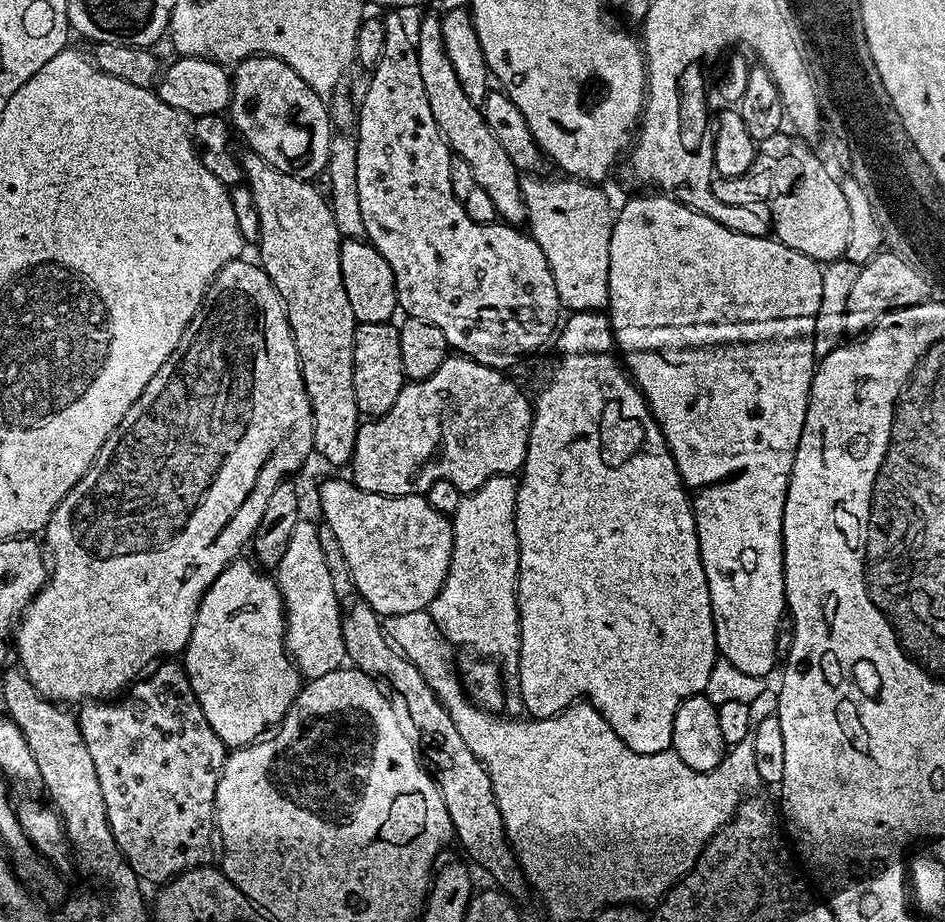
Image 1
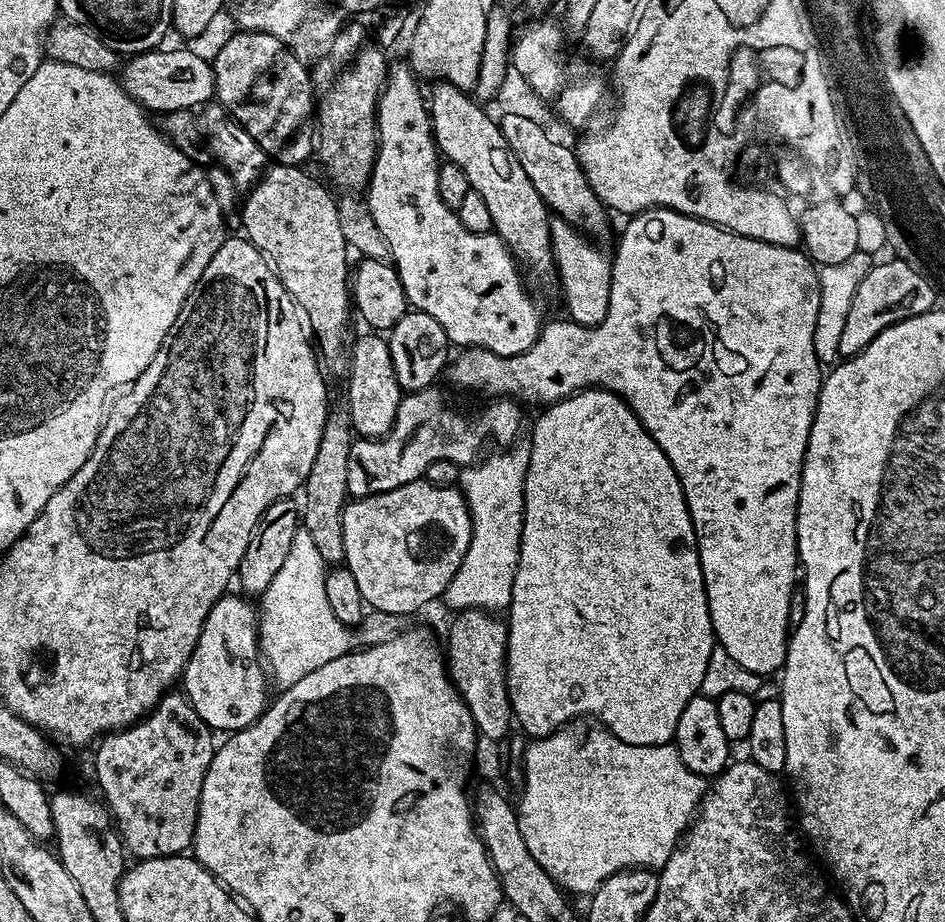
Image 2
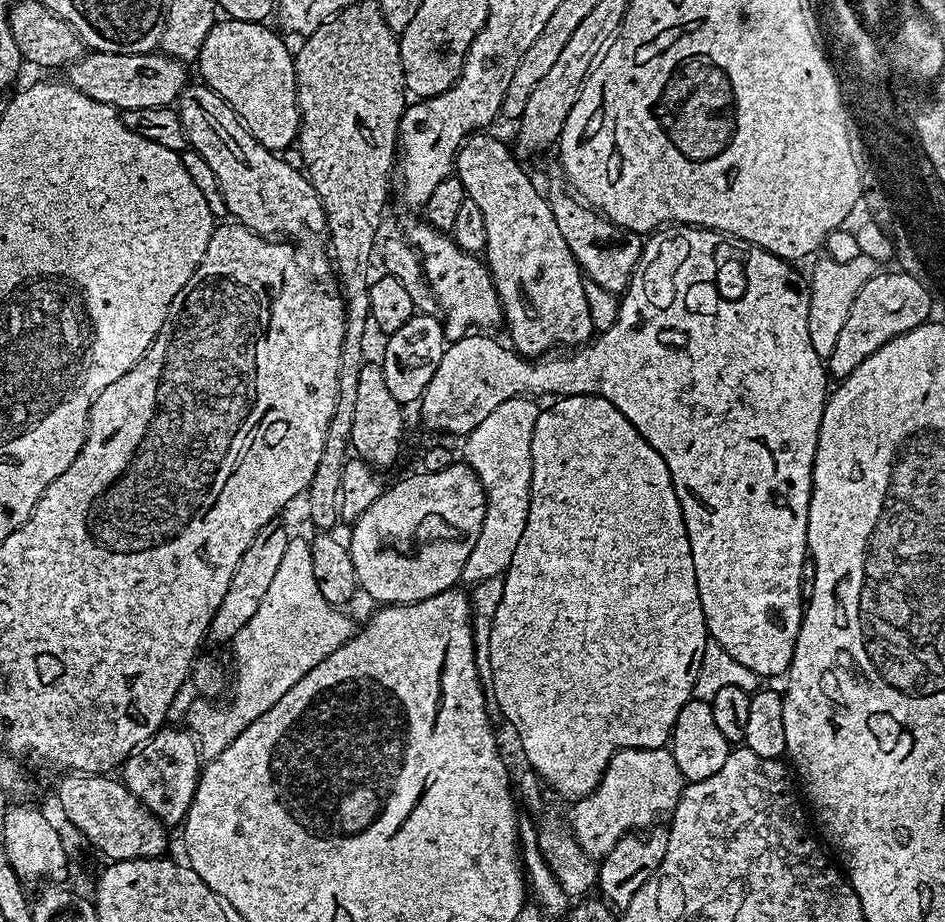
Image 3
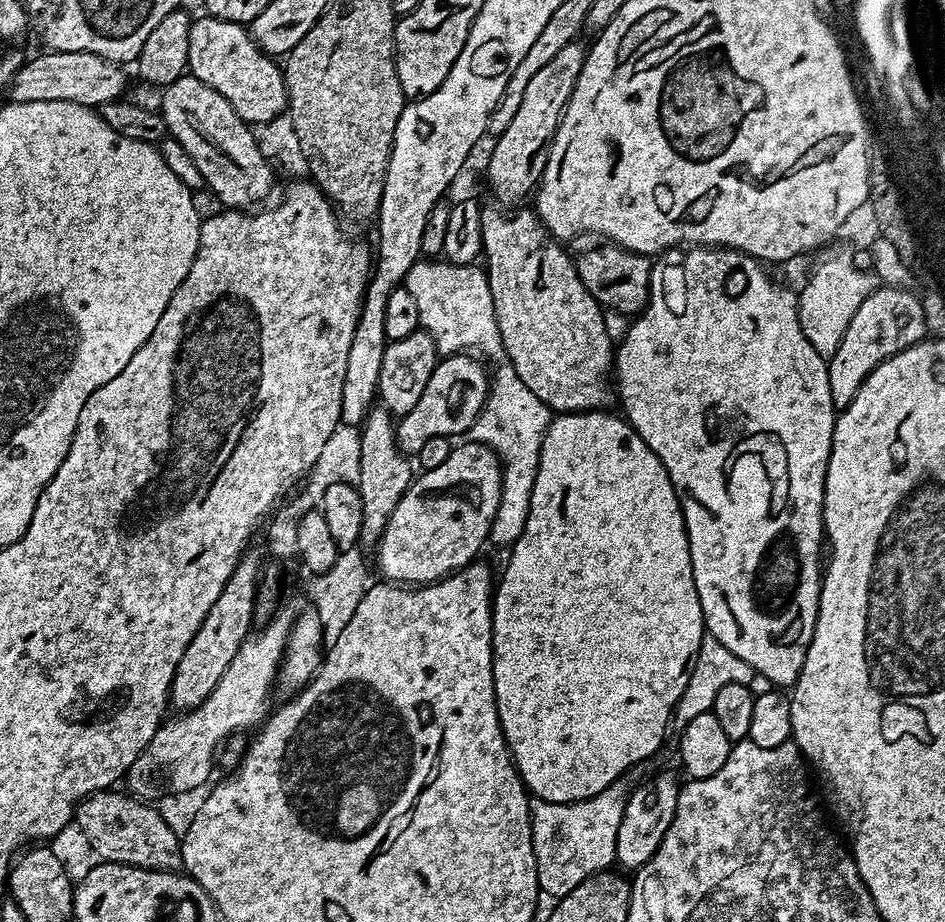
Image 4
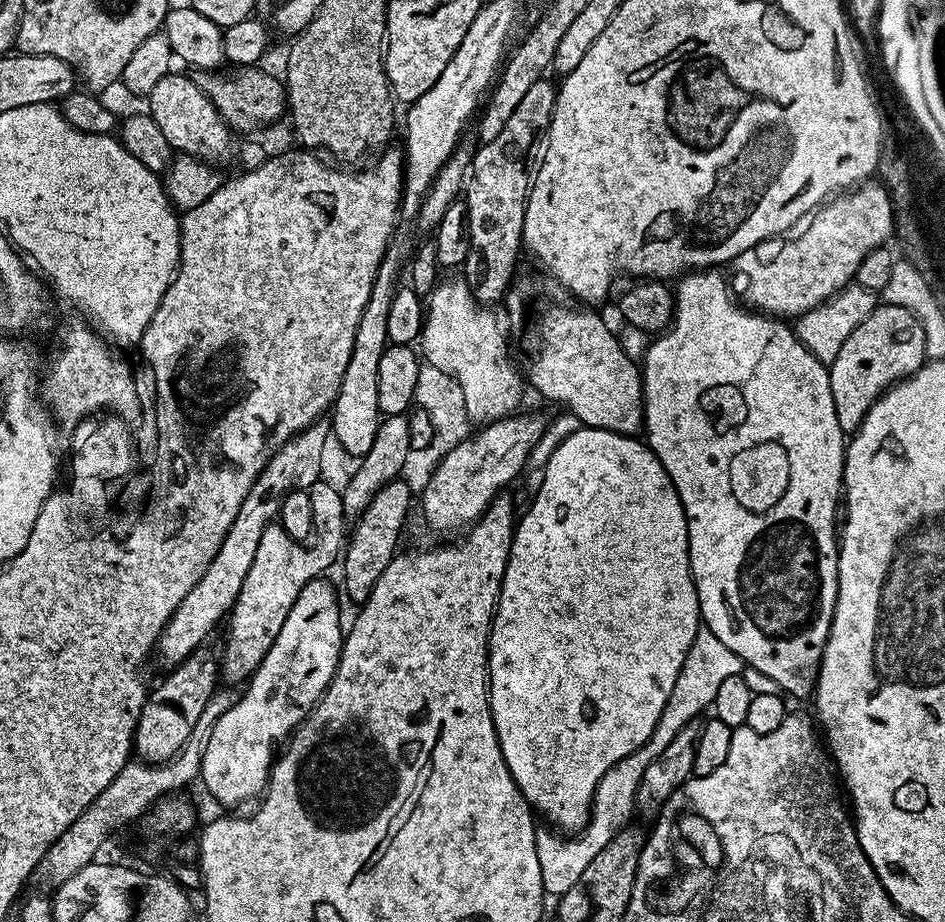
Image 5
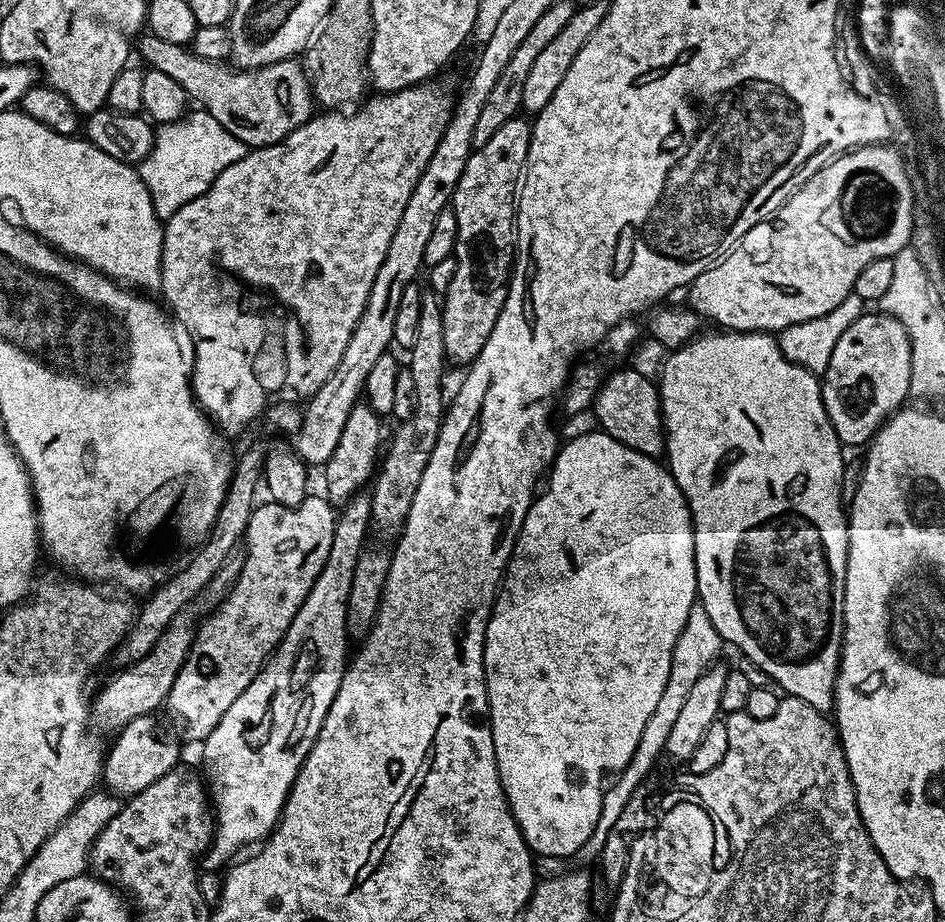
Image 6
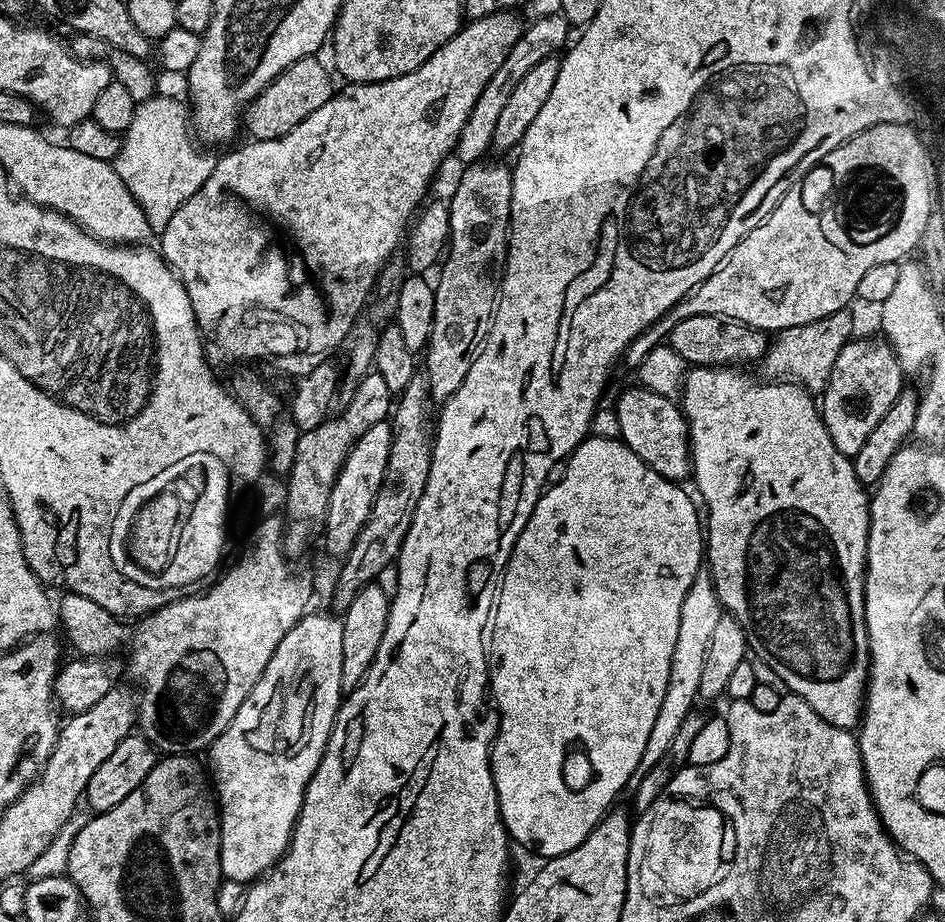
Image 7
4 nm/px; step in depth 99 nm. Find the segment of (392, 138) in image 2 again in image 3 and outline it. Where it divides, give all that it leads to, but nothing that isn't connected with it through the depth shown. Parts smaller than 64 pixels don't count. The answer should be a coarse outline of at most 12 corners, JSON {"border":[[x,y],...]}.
{"border":[[420,222],[406,240],[423,261],[444,339],[504,319],[488,265]]}

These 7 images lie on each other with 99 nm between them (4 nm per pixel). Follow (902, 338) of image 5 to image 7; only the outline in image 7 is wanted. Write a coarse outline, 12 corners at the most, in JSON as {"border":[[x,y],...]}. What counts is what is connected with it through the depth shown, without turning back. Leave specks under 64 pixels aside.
{"border":[[887,339],[842,346],[822,393],[834,446],[858,454],[906,388]]}

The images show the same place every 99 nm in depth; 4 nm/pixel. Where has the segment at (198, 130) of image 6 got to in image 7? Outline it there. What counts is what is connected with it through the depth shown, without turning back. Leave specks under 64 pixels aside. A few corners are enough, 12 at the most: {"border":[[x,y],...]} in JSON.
{"border":[[139,101],[113,168],[164,231],[217,162],[185,101]]}

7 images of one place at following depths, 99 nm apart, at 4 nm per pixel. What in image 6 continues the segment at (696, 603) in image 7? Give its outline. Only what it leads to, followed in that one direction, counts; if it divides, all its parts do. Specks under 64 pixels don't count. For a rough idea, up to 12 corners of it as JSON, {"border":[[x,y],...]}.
{"border":[[692,608],[670,678],[630,762],[605,787],[592,835],[608,835],[657,767],[694,682],[721,659],[710,614]]}

